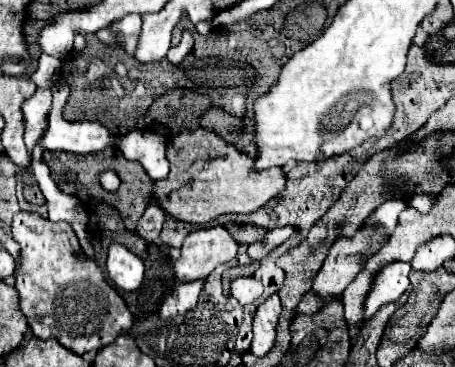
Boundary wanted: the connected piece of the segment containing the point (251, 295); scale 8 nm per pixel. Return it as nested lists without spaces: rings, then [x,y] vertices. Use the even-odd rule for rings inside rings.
[[[240,277],[232,281],[232,297],[240,303],[240,305],[248,305],[254,303],[256,299],[260,299],[262,295],[262,283],[258,283],[254,277]]]

